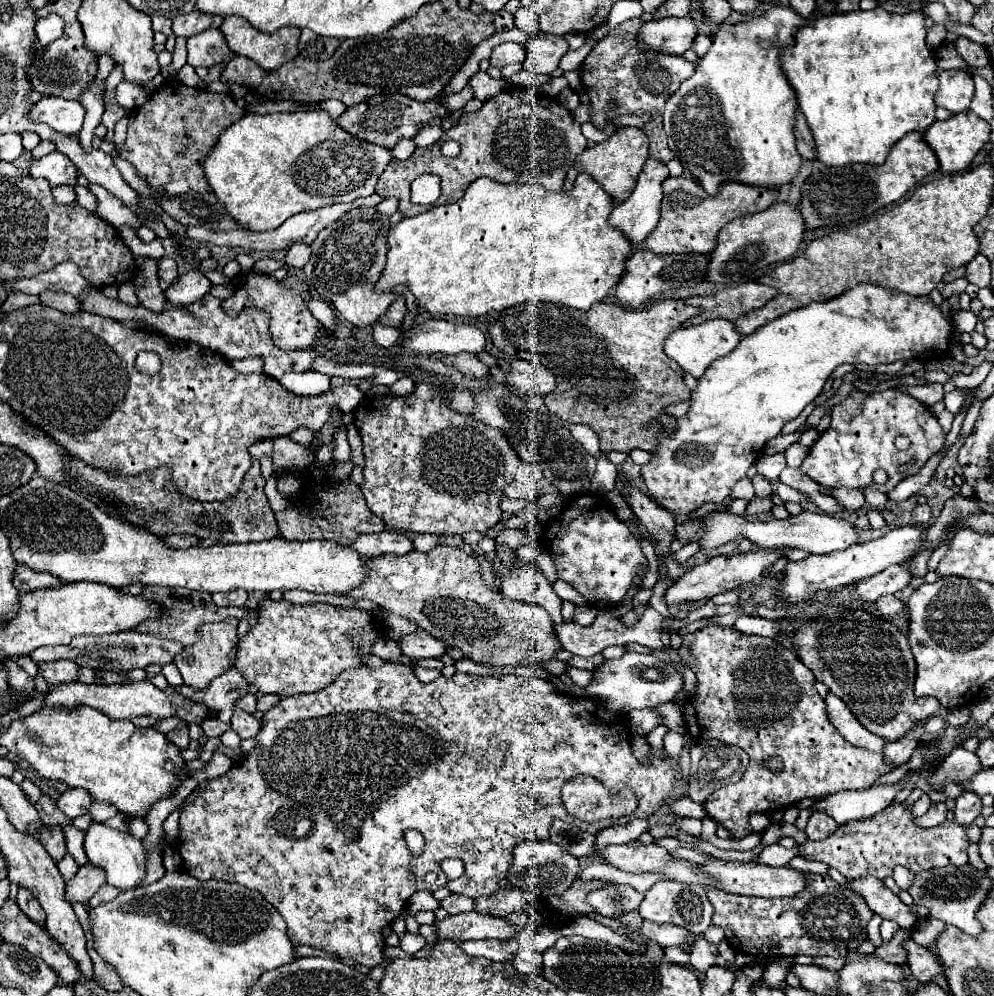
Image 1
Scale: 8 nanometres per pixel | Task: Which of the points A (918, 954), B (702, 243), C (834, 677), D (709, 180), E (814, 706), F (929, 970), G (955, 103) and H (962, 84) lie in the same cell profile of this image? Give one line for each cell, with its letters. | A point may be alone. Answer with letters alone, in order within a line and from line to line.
A F
B
C
D
E
G H

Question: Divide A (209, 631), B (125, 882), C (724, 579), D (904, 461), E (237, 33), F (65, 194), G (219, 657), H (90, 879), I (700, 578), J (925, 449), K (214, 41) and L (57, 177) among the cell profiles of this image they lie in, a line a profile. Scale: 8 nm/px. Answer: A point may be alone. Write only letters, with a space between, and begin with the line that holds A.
A G
B
C I
D J
E
F
H
K
L

